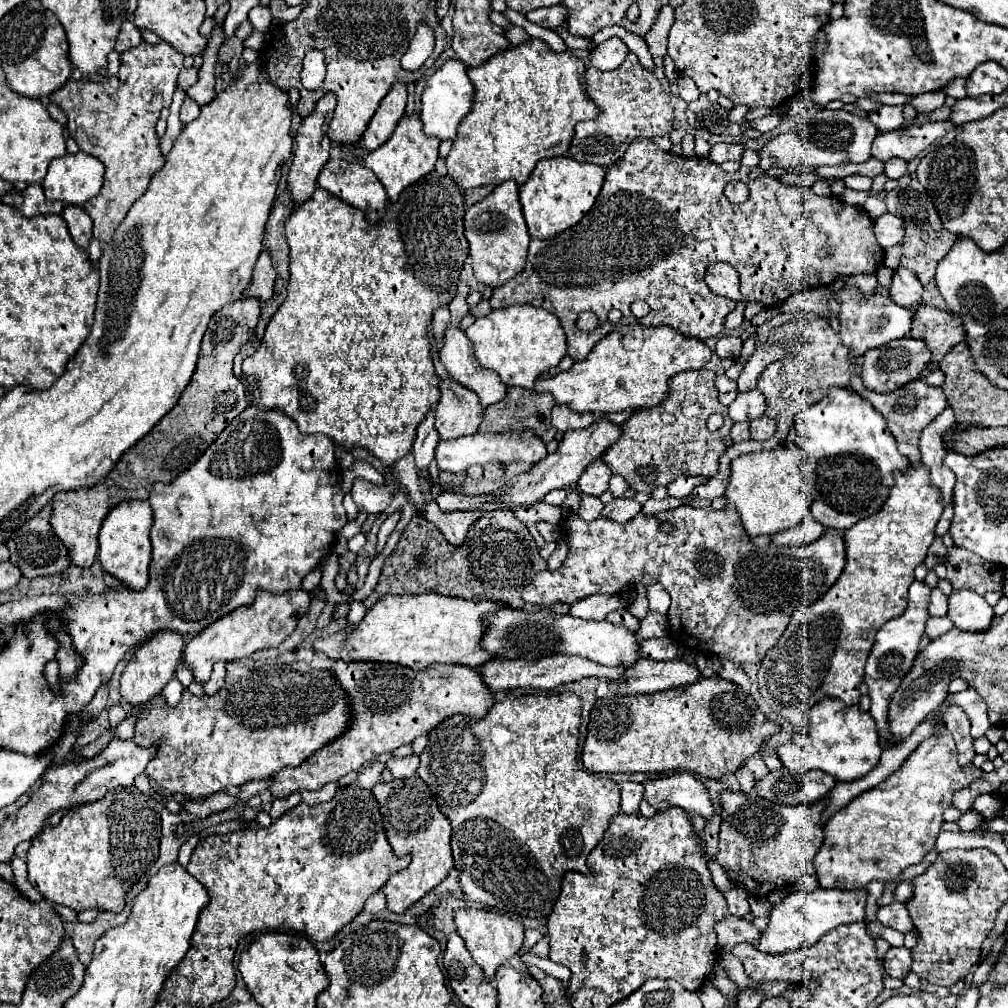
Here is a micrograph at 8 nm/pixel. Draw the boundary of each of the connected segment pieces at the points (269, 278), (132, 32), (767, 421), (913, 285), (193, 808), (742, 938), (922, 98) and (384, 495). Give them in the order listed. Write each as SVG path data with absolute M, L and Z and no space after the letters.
M262 250L256 266L254 266L254 278L246 290L246 296L256 296L262 302L270 300L274 294L274 280L276 280L276 272L272 266L272 258L268 254L268 250Z
M124 22L122 24L122 30L120 30L120 34L118 34L118 38L116 38L116 52L126 52L128 48L134 48L134 46L138 46L142 42L142 36L140 36L140 30L132 24L132 22Z
M760 416L750 422L750 434L754 440L768 440L776 430L776 422L768 416Z
M898 266L892 274L890 296L900 306L912 306L922 300L922 284L912 270Z
M216 792L212 796L206 796L206 798L194 798L194 800L184 800L182 808L198 818L206 818L214 812L220 812L228 806L234 806L236 804L236 796L232 794L226 794L226 792Z
M726 916L720 924L716 924L716 934L718 934L718 946L730 952L738 942L750 942L750 944L758 942L762 932L744 918Z
M942 90L940 92L926 92L926 94L911 97L909 104L918 108L920 112L930 112L934 108L940 108L944 104L944 98L946 98L946 94Z
M362 478L354 480L350 494L352 494L354 502L358 504L358 508L366 510L368 514L382 514L392 502L392 492L386 484L376 486L376 484L362 480Z

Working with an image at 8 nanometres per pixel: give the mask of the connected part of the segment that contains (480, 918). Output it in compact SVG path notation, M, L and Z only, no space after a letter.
M470 908L470 910L456 910L454 912L454 924L456 924L456 932L466 942L468 952L478 962L478 966L484 970L486 980L492 980L496 970L502 964L506 964L508 958L522 948L522 940L524 940L524 926L522 926L522 922L510 920L510 918L500 916L496 912L474 910L474 908Z

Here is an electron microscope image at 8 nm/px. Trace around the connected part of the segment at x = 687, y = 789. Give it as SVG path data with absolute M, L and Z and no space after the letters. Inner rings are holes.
M688 772L646 780L644 798L658 810L664 812L670 806L680 806L688 814L700 814L706 820L714 814L706 786Z

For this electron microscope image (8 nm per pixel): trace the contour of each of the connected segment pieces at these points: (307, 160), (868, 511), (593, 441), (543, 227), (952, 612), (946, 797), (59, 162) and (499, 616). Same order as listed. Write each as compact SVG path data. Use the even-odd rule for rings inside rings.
M332 92L324 94L316 108L312 110L312 114L308 114L298 132L296 132L296 150L294 150L294 156L292 156L292 166L290 166L290 172L288 172L288 186L290 186L290 192L292 192L292 200L296 204L304 202L310 198L310 194L316 190L316 178L322 170L322 166L326 164L328 156L330 156L330 138L328 138L328 124L330 124L330 118L334 114L334 106L336 106L336 96Z
M830 388L828 396L796 414L794 419L796 439L794 443L816 462L816 484L812 488L812 516L826 528L848 530L862 518L876 514L888 498L894 484L894 472L908 468L910 460L896 448L896 438L888 430L886 418L874 410L874 406L860 398L850 388Z
M600 418L592 426L582 428L582 430L568 430L568 432L564 432L564 438L554 454L546 454L544 460L536 462L528 472L514 476L502 488L498 488L490 494L482 494L482 496L464 496L464 494L456 494L456 492L442 492L436 498L438 508L444 510L444 514L446 512L450 514L450 512L458 512L458 510L460 512L484 510L484 504L488 504L488 502L494 502L500 510L510 510L510 512L514 512L520 506L534 506L534 504L542 502L548 492L576 484L580 474L586 470L586 466L592 460L600 458L606 452L606 448L618 440L618 436L620 436L620 426L608 422L606 418Z
M558 156L540 160L530 178L520 186L520 204L532 238L550 238L566 228L578 224L584 214L594 206L596 196L604 184L604 168L588 162L576 162L574 158Z
M958 590L958 592L952 592L952 596L948 598L948 604L950 604L948 616L956 628L966 632L988 630L994 610L980 594L974 594L972 590Z
M944 732L940 736L932 736L920 742L920 746L904 760L900 770L890 774L878 786L862 792L848 806L838 810L824 826L824 844L816 854L814 866L816 876L822 888L864 888L872 880L892 880L904 868L922 862L928 850L934 848L936 836L940 832L940 824L944 810L952 804L952 796L956 790L968 786L970 782L980 778L980 770L974 764L960 766L956 760L956 742L952 734Z
M86 152L56 158L50 162L48 174L42 182L46 200L82 206L100 192L102 176L104 164Z
M500 606L494 614L486 614L484 622L488 624L488 630L484 632L482 646L484 650L490 650L494 658L506 658L506 660L534 660L536 656L552 656L552 654L580 654L594 662L600 662L604 666L634 666L640 658L638 654L638 642L644 638L660 638L668 634L668 618L658 612L648 612L646 618L640 620L638 634L632 634L624 626L610 624L606 620L592 622L582 620L574 616L560 616L550 612L524 612L510 606Z

